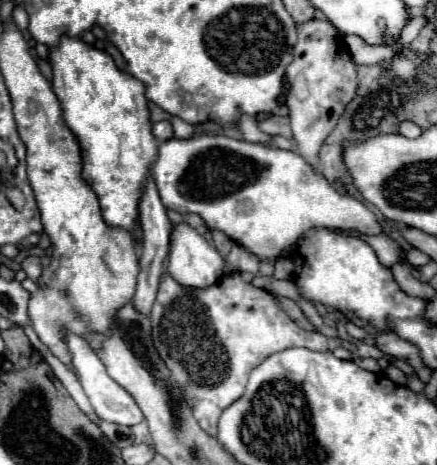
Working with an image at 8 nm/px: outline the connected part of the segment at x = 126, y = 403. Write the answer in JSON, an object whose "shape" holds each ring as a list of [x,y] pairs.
{"shape":[[[68,334],[68,348],[72,352],[72,360],[74,360],[74,368],[78,372],[78,380],[92,404],[92,408],[96,410],[96,414],[106,420],[106,422],[114,422],[114,424],[122,424],[122,426],[134,426],[138,422],[144,420],[144,414],[142,410],[138,408],[138,404],[134,402],[134,398],[118,384],[114,382],[104,364],[100,362],[100,358],[94,354],[94,350],[90,350],[90,346],[80,338],[80,336],[74,336],[74,334]]]}

